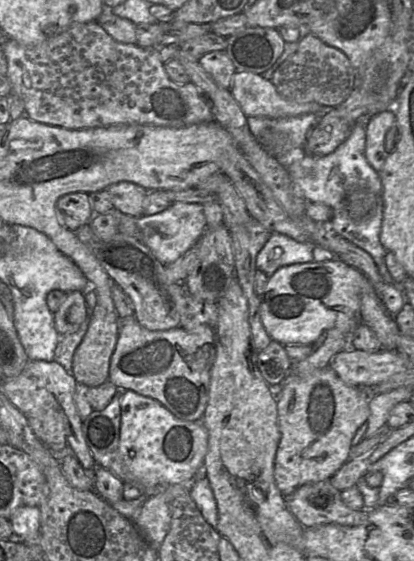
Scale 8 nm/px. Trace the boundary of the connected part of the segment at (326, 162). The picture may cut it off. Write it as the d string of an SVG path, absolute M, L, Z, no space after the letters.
M304 114L285 118L247 117L250 132L257 137L263 129L270 128L285 133L290 141L290 150L276 157L288 170L294 184L294 195L309 202L330 206L333 216L329 221L335 234L366 251L374 260L385 283L395 283L385 263L387 250L381 244L380 233L383 221L382 182L380 173L368 163L365 155L366 129L361 120L353 125L348 138L335 151L325 156L307 155L304 151L306 138L317 124L320 115Z

